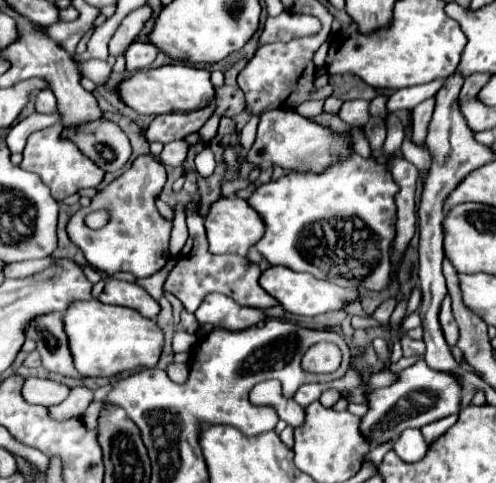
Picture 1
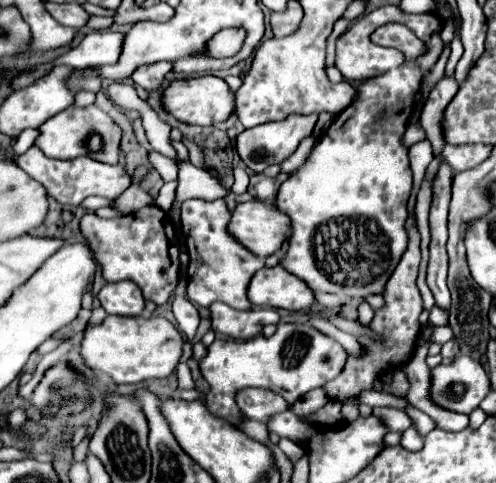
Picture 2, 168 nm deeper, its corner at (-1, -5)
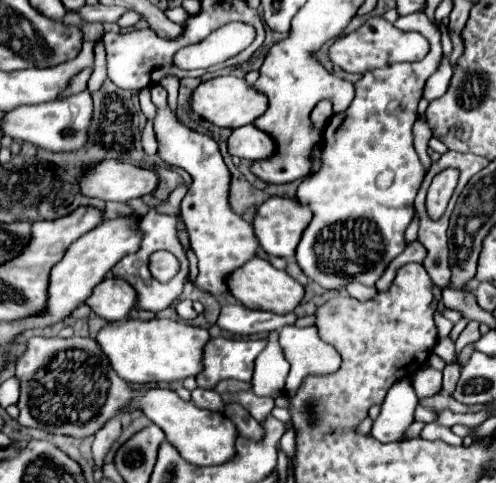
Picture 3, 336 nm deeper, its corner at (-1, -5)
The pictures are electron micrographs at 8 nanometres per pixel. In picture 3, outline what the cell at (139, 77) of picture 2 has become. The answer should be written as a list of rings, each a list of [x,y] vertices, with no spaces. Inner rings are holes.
[[[150,86],[151,100],[156,106],[156,118],[154,118],[154,132],[158,142],[158,156],[164,164],[180,166],[192,176],[192,186],[188,188],[182,204],[180,204],[180,216],[186,224],[190,246],[198,258],[198,278],[196,286],[204,288],[212,294],[228,294],[226,288],[226,276],[240,268],[240,264],[248,262],[256,256],[258,240],[252,232],[252,226],[236,216],[228,204],[228,184],[230,184],[230,172],[218,152],[216,140],[212,140],[206,134],[194,132],[188,126],[180,122],[176,112],[168,106],[168,94],[162,86]]]

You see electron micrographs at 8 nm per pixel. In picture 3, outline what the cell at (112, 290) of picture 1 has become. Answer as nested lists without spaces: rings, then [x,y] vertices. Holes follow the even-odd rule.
[[[106,278],[94,286],[92,296],[86,304],[108,322],[122,322],[126,320],[128,312],[136,304],[136,290],[122,278]]]

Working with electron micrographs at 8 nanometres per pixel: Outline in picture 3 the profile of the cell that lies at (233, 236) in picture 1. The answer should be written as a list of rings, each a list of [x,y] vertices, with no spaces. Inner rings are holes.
[[[268,198],[254,218],[254,234],[266,254],[292,258],[302,232],[312,220],[312,210],[294,198]]]

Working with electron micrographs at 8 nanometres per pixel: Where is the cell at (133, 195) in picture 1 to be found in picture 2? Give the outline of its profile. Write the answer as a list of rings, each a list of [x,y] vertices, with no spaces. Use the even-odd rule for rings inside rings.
[[[152,204],[114,220],[104,220],[88,212],[80,218],[80,234],[94,250],[106,282],[132,280],[144,292],[144,298],[154,304],[164,304],[172,296],[180,272],[178,240],[170,216],[158,206]]]

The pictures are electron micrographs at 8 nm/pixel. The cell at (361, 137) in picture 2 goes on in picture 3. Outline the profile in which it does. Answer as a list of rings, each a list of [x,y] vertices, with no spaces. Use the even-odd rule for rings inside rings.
[[[424,12],[400,16],[394,26],[402,32],[420,32],[430,42],[428,56],[418,62],[394,63],[387,68],[368,71],[354,84],[356,98],[348,110],[334,114],[324,128],[324,166],[318,174],[304,178],[298,188],[298,200],[312,208],[314,218],[298,244],[296,262],[310,280],[326,290],[342,288],[342,284],[346,286],[348,278],[362,284],[376,284],[390,260],[406,248],[404,232],[414,218],[414,198],[426,174],[426,168],[414,150],[412,126],[416,122],[416,108],[422,98],[424,84],[438,70],[442,60],[442,32]]]

